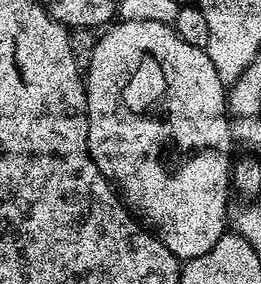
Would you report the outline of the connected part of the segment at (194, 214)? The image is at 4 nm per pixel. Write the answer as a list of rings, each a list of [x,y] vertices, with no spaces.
[[[117,20],[96,38],[94,55],[86,70],[86,92],[88,94],[88,150],[100,174],[112,182],[129,210],[135,211],[141,218],[149,217],[152,220],[151,228],[156,236],[175,257],[180,258],[181,262],[194,259],[198,255],[206,255],[206,251],[210,251],[210,247],[214,247],[214,243],[218,243],[218,239],[226,232],[224,220],[228,217],[228,185],[230,189],[230,178],[234,170],[234,156],[232,157],[234,138],[226,100],[226,83],[220,78],[218,71],[214,71],[214,63],[210,63],[208,50],[190,47],[186,39],[176,34],[172,25],[153,21]]]

